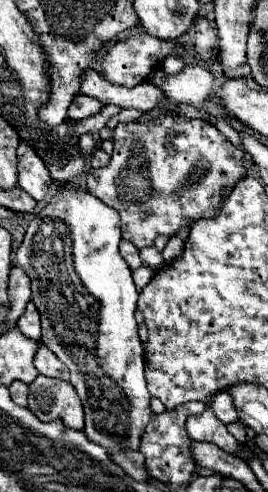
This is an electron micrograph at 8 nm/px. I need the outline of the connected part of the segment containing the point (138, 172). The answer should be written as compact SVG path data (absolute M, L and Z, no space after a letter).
M172 112L146 124L120 122L114 128L114 152L110 164L86 174L88 192L120 212L122 238L136 248L152 246L154 238L160 234L174 236L184 226L194 224L194 220L218 216L218 208L222 208L222 200L226 200L222 190L242 178L246 178L246 166L244 152L238 146L234 146L214 124L206 120L188 120Z

